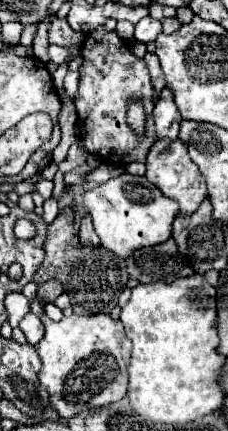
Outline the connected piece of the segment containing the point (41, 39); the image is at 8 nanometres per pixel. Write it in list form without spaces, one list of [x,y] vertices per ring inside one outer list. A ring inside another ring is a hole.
[[[44,19],[42,23],[38,23],[38,33],[36,33],[36,39],[34,39],[34,45],[32,45],[34,55],[44,63],[50,61],[48,59],[48,45],[50,45],[48,29],[50,29],[50,19]]]

